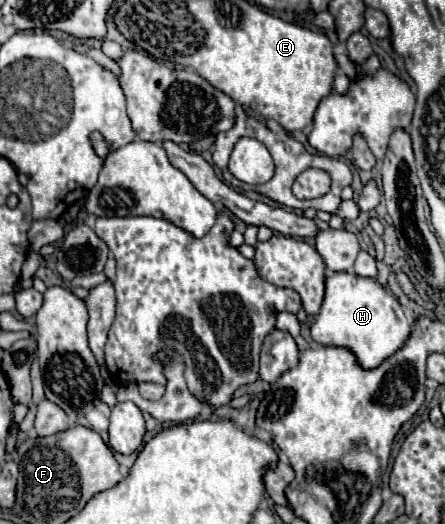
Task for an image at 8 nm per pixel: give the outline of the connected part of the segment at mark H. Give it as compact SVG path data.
M328 273L326 297L324 297L320 313L316 315L316 319L312 323L312 339L316 343L326 345L326 347L346 347L348 351L354 353L354 357L362 369L374 369L406 343L406 339L410 337L410 329L412 327L410 327L398 299L394 295L390 295L378 281L364 279L356 273Z

